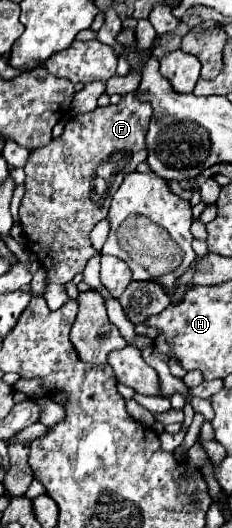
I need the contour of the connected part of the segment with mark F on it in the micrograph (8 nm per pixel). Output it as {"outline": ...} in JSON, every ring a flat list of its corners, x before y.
{"outline":[[127,93,117,105,97,107,91,113,75,115,65,125,65,131,61,137,53,139,41,151,31,151,31,157,25,165,25,195,19,207,19,221,29,241,27,249,37,253,41,267,47,269,47,289,43,297,49,309,55,311,69,301,63,285,71,281,73,275,81,273,87,259,95,255,95,249,91,247,91,241,89,241,89,231,101,219,107,217,111,195,119,189,119,183,123,181,123,177,135,171,137,165,147,159,145,133,149,127,151,113,153,109,149,103,141,103,139,99,135,99,135,93]]}

